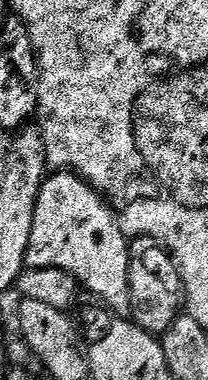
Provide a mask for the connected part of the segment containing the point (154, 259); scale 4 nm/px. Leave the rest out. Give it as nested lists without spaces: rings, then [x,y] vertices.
[[[137,238],[129,246],[129,310],[132,323],[144,332],[164,334],[183,312],[181,275],[172,256],[148,238]]]

